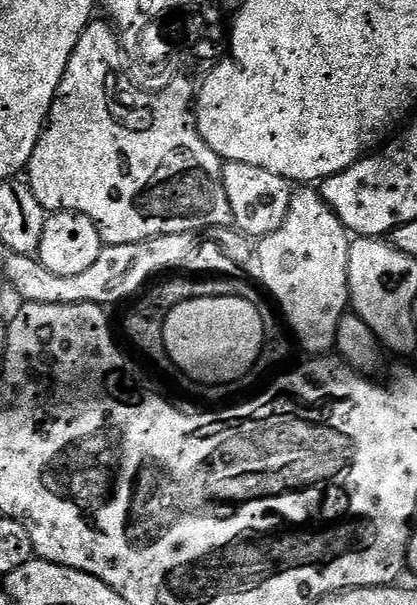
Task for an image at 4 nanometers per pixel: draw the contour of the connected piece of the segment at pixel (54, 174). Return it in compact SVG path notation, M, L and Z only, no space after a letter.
M100 20L90 22L83 36L79 36L79 44L75 44L75 52L71 52L71 60L67 60L67 72L63 72L63 80L59 84L59 92L53 101L49 121L45 124L45 131L41 133L39 144L35 144L35 152L27 167L27 175L29 174L27 185L31 188L31 192L35 192L35 200L39 200L39 204L47 212L87 216L97 225L101 241L107 246L131 244L160 234L197 234L214 230L217 226L233 226L231 200L227 200L227 188L223 188L223 172L221 171L223 159L205 143L203 136L197 130L196 84L194 85L191 79L183 76L184 74L177 74L167 81L165 87L146 93L146 98L131 90L125 95L121 94L121 74L125 64L127 68L127 55L119 41L118 31L112 25L109 24L109 26Z

